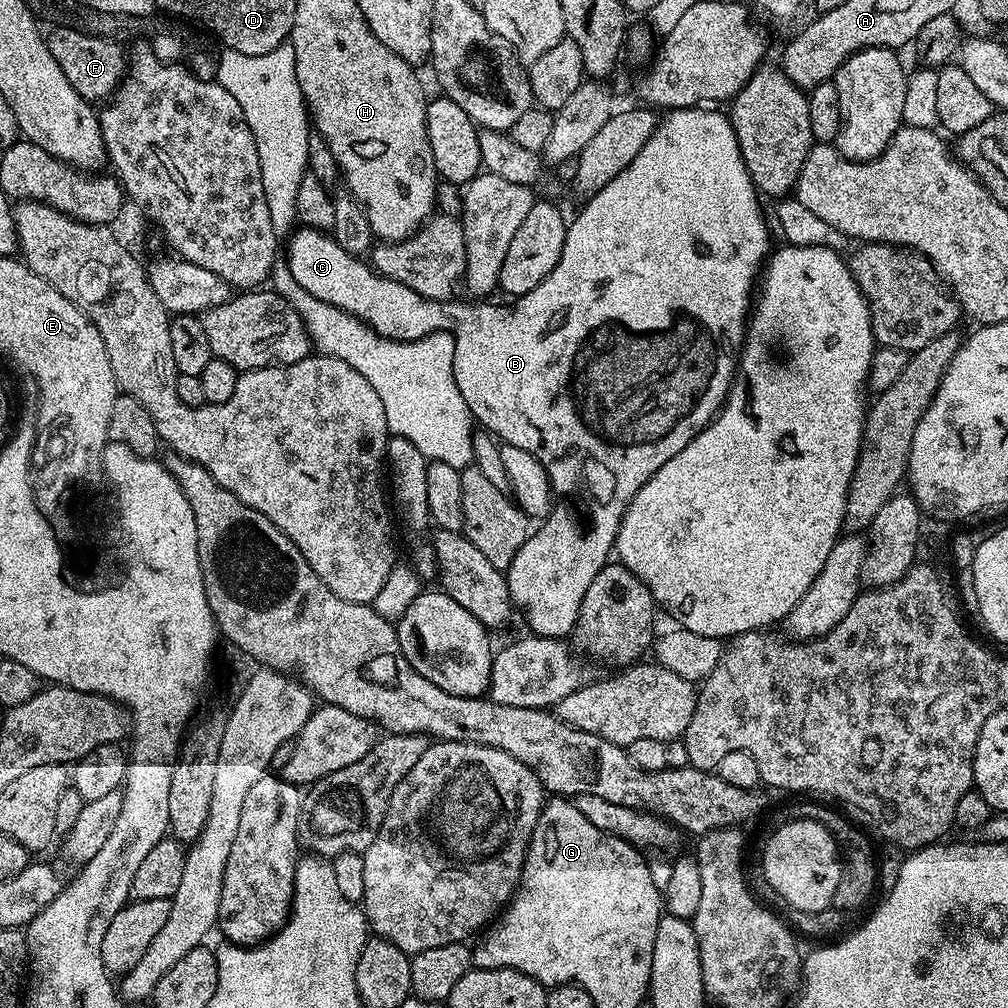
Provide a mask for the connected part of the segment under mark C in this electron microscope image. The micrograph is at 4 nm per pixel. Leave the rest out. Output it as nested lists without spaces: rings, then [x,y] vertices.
[[[300,226],[287,237],[286,243],[288,269],[302,290],[330,306],[338,306],[351,316],[357,316],[378,335],[391,340],[417,340],[419,336],[429,336],[437,331],[438,325],[448,324],[441,301],[422,298],[414,290],[404,288],[402,282],[380,275],[371,263],[342,250],[327,231]]]

